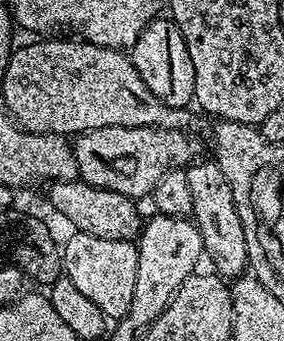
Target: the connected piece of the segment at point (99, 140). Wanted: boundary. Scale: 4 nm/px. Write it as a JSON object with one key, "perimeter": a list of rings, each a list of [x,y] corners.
{"perimeter":[[[106,126],[81,132],[74,140],[76,171],[79,179],[102,190],[114,190],[133,198],[151,197],[158,178],[171,168],[184,168],[197,159],[196,144],[187,131],[179,128],[131,128]]]}

